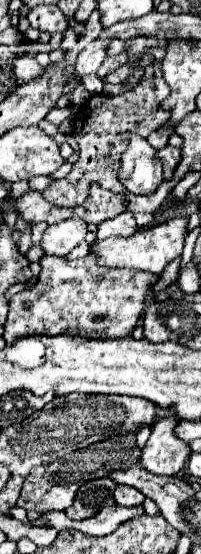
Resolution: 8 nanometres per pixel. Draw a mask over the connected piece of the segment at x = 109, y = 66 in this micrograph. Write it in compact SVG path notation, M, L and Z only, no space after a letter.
M118 54L118 56L106 56L104 58L104 62L102 62L102 66L98 68L98 72L96 72L96 76L98 78L104 78L106 74L110 74L110 72L114 72L118 66L122 66L124 62L128 62L128 56L126 54Z

